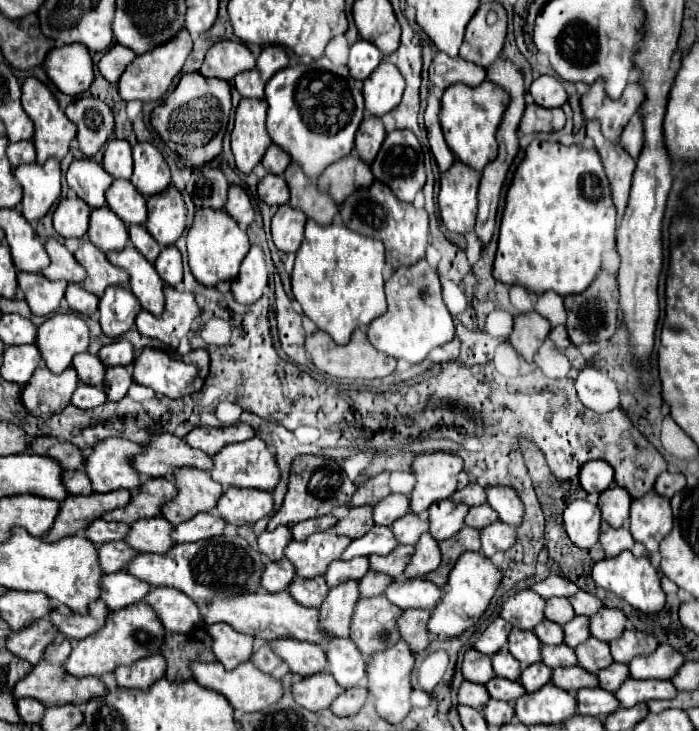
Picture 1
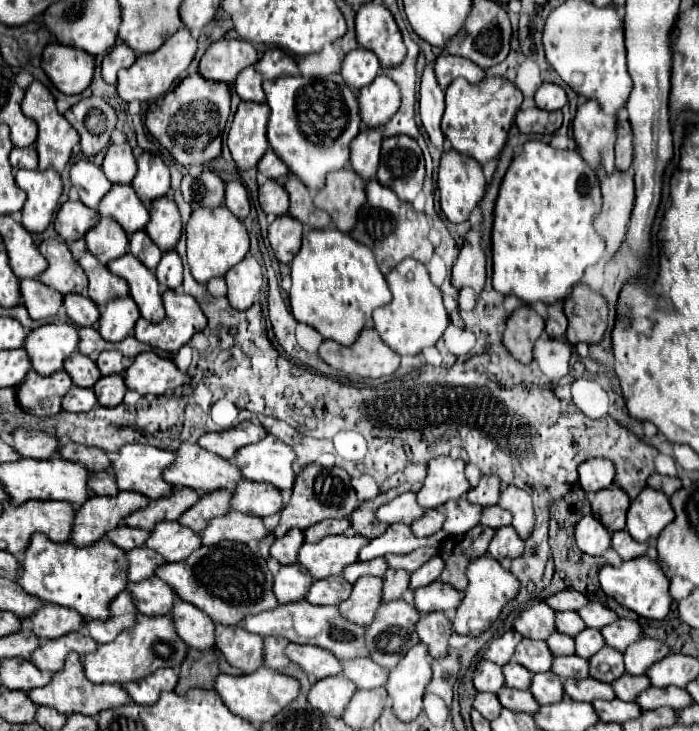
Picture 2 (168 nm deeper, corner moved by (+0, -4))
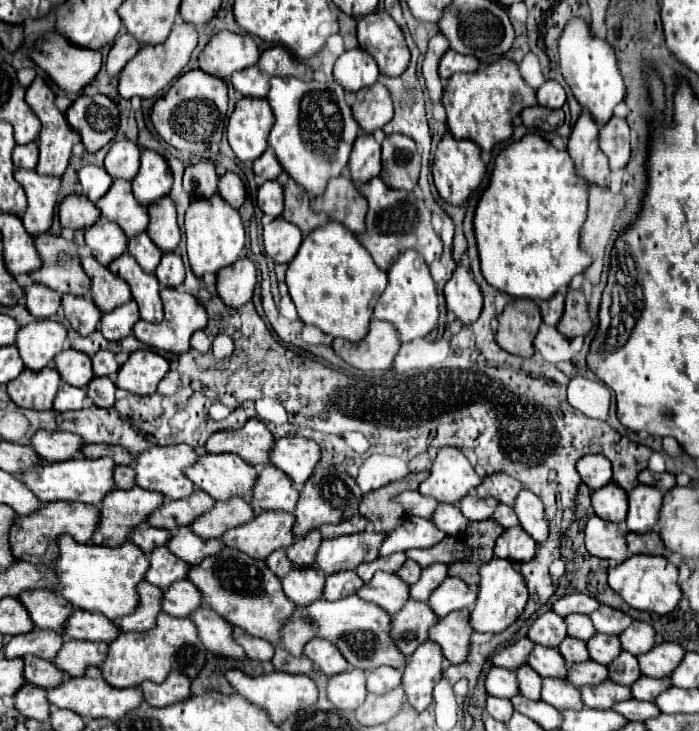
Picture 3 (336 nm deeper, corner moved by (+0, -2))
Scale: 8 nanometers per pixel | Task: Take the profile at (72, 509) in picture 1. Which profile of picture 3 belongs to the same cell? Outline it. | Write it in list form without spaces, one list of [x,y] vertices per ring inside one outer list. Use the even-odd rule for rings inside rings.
[[[132,486],[130,490],[110,490],[100,504],[100,520],[92,542],[100,546],[122,544],[130,530],[142,524],[150,512],[162,506],[162,502],[162,494],[142,490],[140,486]]]

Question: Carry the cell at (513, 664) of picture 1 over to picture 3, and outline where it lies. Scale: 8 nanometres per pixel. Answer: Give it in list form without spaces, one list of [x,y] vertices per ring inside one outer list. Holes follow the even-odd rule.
[[[522,664],[516,670],[516,676],[518,676],[518,684],[520,684],[520,694],[530,700],[540,700],[542,678],[528,664]]]

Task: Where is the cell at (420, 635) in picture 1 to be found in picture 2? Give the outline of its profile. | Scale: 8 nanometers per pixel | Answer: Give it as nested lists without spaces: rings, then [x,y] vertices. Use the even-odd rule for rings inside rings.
[[[444,612],[424,614],[416,624],[416,632],[420,636],[420,642],[428,646],[430,656],[434,658],[448,656],[448,638],[454,630],[450,618]]]

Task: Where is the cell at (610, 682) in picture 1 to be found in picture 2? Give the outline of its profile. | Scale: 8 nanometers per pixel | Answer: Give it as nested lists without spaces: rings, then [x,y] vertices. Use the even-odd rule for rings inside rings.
[[[624,674],[618,680],[614,680],[612,686],[614,686],[616,696],[620,700],[632,702],[634,696],[638,696],[638,692],[644,692],[646,688],[650,688],[650,678],[648,676],[630,676],[630,674]]]

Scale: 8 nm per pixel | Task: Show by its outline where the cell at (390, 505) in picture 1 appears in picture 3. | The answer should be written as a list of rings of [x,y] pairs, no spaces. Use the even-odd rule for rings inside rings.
[[[418,490],[414,492],[402,492],[394,498],[396,504],[400,504],[404,508],[406,514],[410,516],[420,516],[420,518],[430,518],[438,506],[438,502],[434,502],[434,498],[426,498],[422,496]]]

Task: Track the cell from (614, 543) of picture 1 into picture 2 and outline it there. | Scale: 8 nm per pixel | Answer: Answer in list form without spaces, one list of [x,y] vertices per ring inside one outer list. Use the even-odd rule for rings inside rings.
[[[626,530],[612,534],[612,548],[622,556],[622,560],[632,560],[638,556],[644,556],[648,550],[648,544],[636,542]]]

